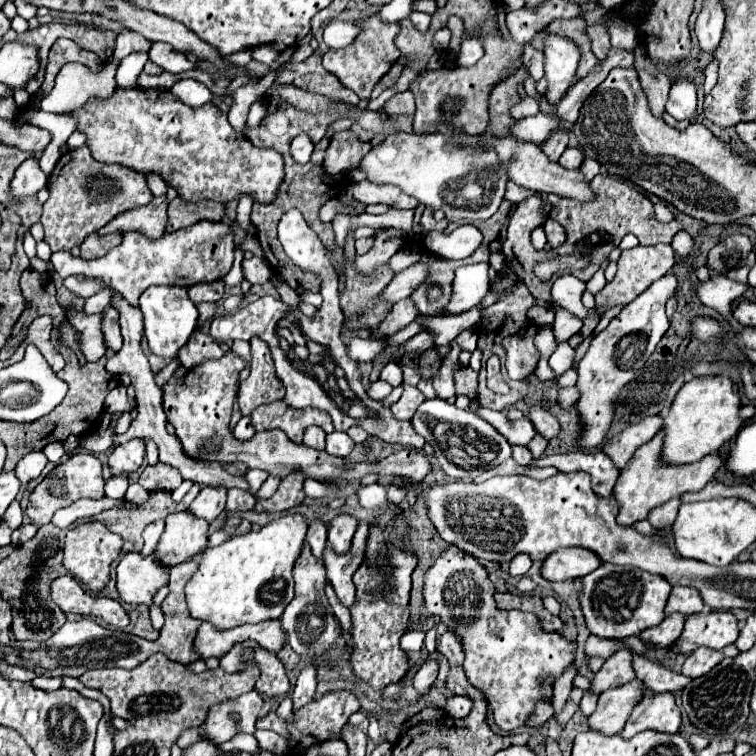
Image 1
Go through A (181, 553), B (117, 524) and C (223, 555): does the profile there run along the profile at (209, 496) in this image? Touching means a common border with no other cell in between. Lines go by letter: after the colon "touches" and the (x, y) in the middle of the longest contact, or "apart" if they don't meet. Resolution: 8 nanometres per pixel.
A: touches (198, 516)
B: touches (194, 499)
C: apart

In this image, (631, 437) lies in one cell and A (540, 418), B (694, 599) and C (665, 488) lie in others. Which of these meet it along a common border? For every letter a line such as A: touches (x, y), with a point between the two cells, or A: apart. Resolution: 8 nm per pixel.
A: apart
B: apart
C: touches (639, 448)

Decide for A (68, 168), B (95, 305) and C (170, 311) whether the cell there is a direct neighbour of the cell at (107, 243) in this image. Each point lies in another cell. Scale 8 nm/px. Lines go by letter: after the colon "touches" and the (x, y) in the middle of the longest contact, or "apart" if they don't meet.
A: touches (88, 235)
B: apart
C: apart

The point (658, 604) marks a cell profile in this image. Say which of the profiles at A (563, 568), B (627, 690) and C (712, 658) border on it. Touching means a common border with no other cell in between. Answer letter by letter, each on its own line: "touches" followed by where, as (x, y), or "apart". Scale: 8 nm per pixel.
A: touches (592, 570)
B: apart
C: apart

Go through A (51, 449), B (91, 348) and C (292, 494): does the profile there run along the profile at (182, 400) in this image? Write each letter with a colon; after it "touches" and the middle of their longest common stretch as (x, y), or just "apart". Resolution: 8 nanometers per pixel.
A: apart
B: apart
C: touches (295, 472)

